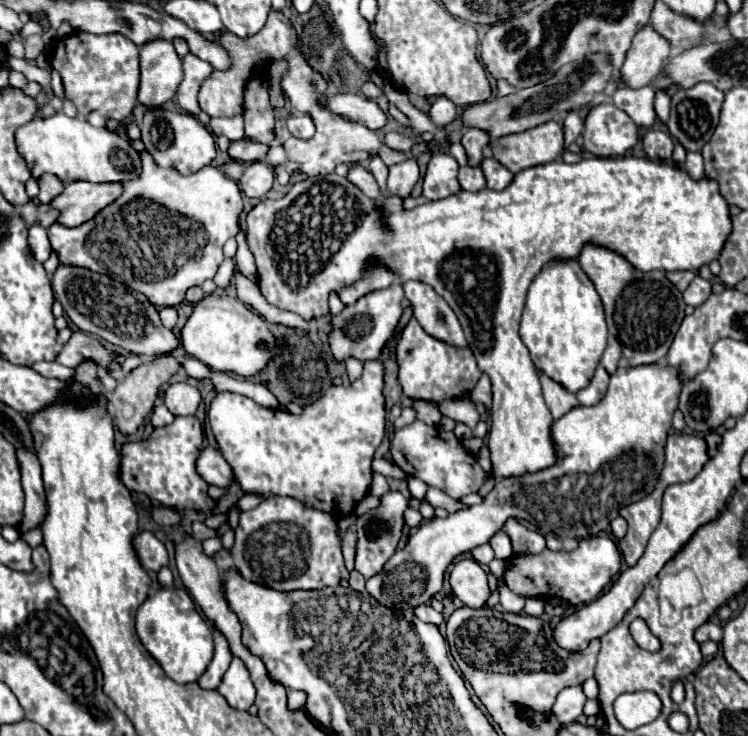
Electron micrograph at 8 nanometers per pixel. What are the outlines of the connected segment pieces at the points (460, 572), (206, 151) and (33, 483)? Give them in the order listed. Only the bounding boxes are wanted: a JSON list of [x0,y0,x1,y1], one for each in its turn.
[[450,559,490,607],[140,109,216,175],[16,449,44,531]]

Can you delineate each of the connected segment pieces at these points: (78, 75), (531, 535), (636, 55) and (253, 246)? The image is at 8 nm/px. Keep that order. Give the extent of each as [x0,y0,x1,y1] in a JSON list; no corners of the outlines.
[[50,33,140,121],[502,519,546,553],[620,25,672,89],[246,157,732,479]]

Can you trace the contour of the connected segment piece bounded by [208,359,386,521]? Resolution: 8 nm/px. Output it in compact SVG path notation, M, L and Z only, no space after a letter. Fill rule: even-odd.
M380 359L368 361L364 365L364 373L358 381L348 387L338 385L330 387L320 399L302 407L300 415L260 407L256 401L238 395L238 393L218 393L208 409L208 421L220 453L228 461L234 473L234 481L246 495L286 495L300 501L308 509L318 509L334 515L334 519L342 519L354 513L354 505L344 505L346 497L352 495L352 503L360 503L372 483L372 457L380 447L386 433L386 411L384 411L384 365ZM310 485L342 485L334 493L316 493Z

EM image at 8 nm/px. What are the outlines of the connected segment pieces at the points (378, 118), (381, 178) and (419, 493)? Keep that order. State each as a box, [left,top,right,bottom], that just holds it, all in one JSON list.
[[324,95,386,129],[370,155,388,195],[408,477,428,499]]

